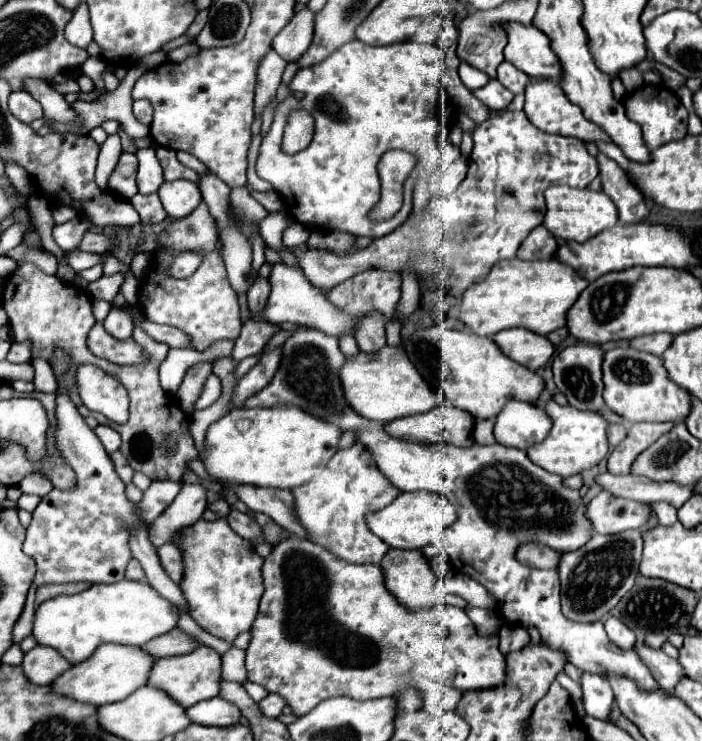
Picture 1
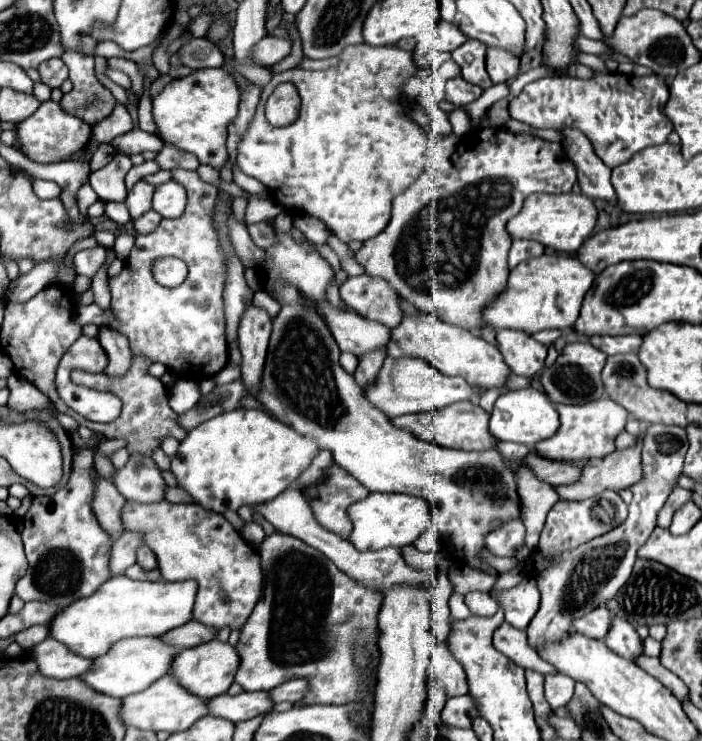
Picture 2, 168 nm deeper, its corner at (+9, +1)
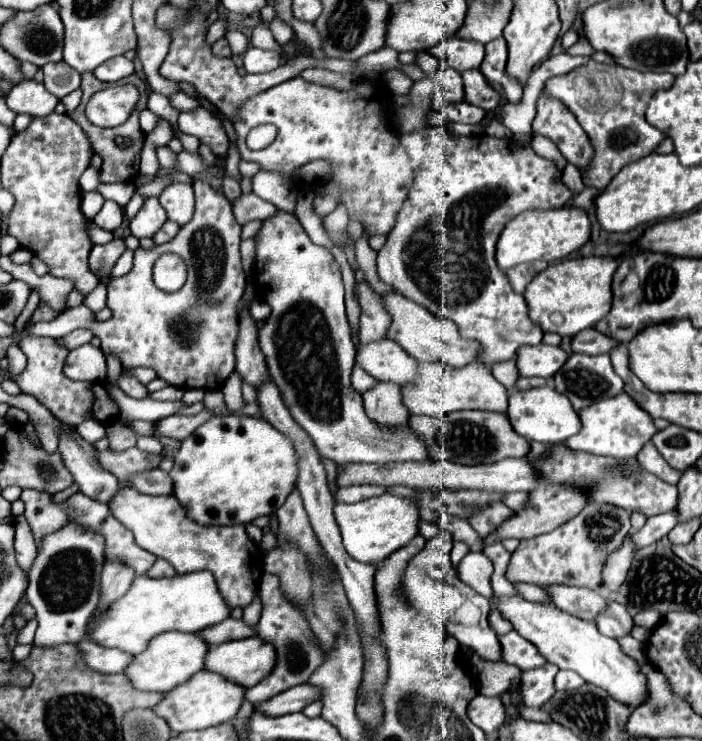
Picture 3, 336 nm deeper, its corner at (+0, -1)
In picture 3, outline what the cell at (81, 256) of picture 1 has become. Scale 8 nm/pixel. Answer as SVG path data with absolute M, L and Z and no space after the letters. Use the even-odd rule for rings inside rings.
M114 238L108 244L102 246L94 246L90 250L90 268L98 274L98 276L106 276L112 270L112 264L116 264L118 256L126 250L126 244L122 238Z

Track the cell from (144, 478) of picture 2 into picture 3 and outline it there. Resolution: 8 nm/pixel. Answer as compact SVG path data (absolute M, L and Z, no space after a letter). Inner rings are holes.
M136 446L122 450L122 452L116 452L112 448L106 448L106 450L94 448L94 456L108 472L112 472L120 480L120 484L126 484L128 476L132 476L134 472L158 468L158 464L162 460L158 454L142 452Z

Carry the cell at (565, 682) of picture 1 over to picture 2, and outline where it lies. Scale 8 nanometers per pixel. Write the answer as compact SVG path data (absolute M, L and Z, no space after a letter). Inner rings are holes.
M503 622L499 630L495 630L495 648L507 654L521 668L532 669L543 675L558 673L552 665L541 659L535 650L531 650L531 646L527 646L527 634L507 622Z

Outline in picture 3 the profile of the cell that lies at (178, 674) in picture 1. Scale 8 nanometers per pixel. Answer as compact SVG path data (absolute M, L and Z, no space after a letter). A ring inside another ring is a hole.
M258 636L212 646L206 654L206 670L218 672L246 688L266 678L276 664L276 650Z

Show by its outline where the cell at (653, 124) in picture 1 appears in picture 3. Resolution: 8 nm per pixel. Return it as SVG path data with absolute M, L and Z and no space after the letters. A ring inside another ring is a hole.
M588 60L572 72L554 76L544 84L544 92L564 102L592 142L592 162L586 170L580 170L586 186L604 190L622 166L652 154L654 148L666 138L660 130L650 128L650 124L644 120L644 108L652 94L670 88L672 80L674 76L668 72L636 72L614 64L598 64Z

